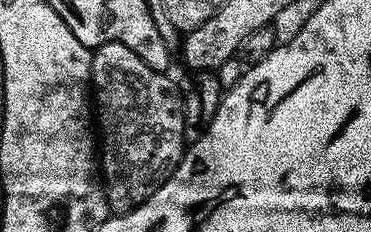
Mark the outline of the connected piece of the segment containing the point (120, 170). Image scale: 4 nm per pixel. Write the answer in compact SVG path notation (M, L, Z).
M106 43L94 48L89 87L93 92L93 119L97 124L97 163L101 168L108 212L123 215L137 209L175 172L183 159L183 100L181 91L171 84L169 76L149 69L133 49L120 43Z

